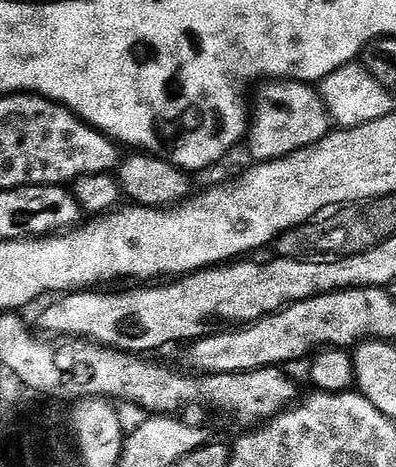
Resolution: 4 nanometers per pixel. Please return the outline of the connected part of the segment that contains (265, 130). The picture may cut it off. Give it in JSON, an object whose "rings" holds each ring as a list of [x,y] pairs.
{"rings":[[[269,80],[251,102],[247,146],[254,163],[280,162],[295,152],[321,142],[331,132],[329,110],[312,85],[292,80]]]}

